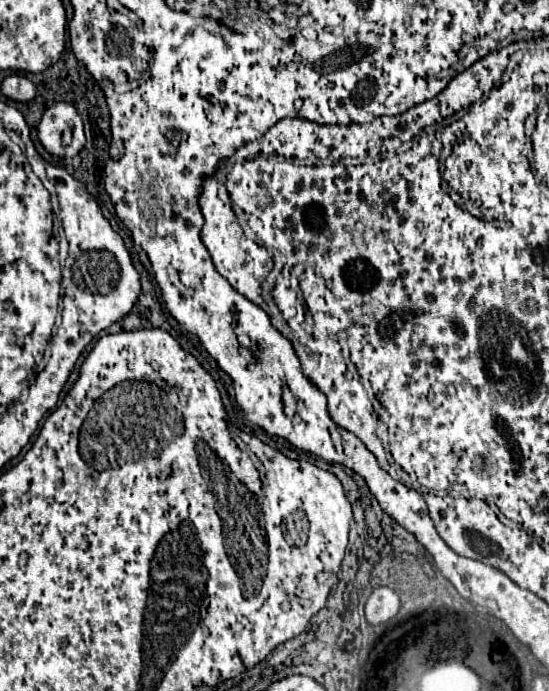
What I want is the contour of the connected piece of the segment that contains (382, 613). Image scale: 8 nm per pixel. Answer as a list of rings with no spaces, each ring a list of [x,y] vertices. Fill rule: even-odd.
[[[377,587],[365,603],[365,619],[369,625],[381,625],[399,611],[399,595],[389,587]]]

